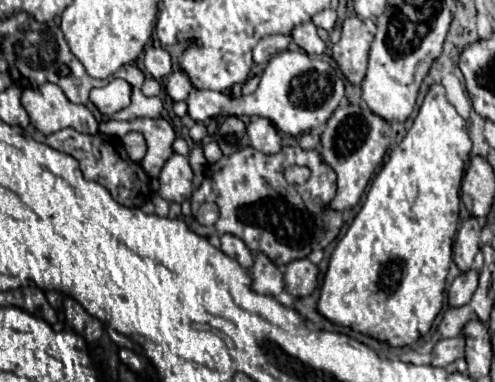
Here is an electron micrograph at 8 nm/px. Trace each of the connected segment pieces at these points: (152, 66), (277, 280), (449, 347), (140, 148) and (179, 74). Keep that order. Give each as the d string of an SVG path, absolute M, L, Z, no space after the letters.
M148 46L146 48L144 66L150 72L150 76L160 80L160 78L164 78L164 76L168 76L172 72L172 58L170 58L170 54L164 48Z
M256 254L254 264L250 268L250 276L252 276L252 290L258 294L276 296L284 290L282 272L264 254Z
M458 336L458 338L448 338L448 340L440 340L436 346L434 346L434 362L432 366L448 366L450 362L462 358L466 352L466 344L464 344L464 338Z
M128 132L122 138L122 144L124 144L124 148L126 148L126 152L128 152L128 156L132 160L140 162L144 158L144 154L146 154L146 140L144 140L144 136L140 132Z
M174 70L174 72L168 76L166 92L172 96L174 102L178 102L178 100L186 100L192 88L194 88L194 86L192 86L192 82L188 80L188 76L186 76L184 70Z

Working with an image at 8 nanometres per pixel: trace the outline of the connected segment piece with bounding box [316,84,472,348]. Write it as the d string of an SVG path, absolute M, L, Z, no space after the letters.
M438 84L432 86L412 128L390 152L388 162L372 180L362 210L330 256L316 306L326 320L378 338L392 348L410 346L430 332L444 304L446 276L452 264L452 242L458 230L460 182L464 164L470 158L470 148L472 142L468 138L466 120L458 116L454 106L446 100L444 88Z

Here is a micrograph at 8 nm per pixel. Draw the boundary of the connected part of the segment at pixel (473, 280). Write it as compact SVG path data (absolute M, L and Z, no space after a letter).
M470 268L468 272L460 274L454 278L450 290L448 290L448 300L450 300L450 306L462 306L462 304L468 304L476 286L478 286L478 270Z

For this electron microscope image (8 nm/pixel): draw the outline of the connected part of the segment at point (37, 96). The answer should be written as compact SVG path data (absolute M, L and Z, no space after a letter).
M46 82L40 88L26 88L22 92L22 106L31 124L46 136L62 128L74 128L84 134L98 132L98 122L92 112L82 104L72 104L56 84Z

